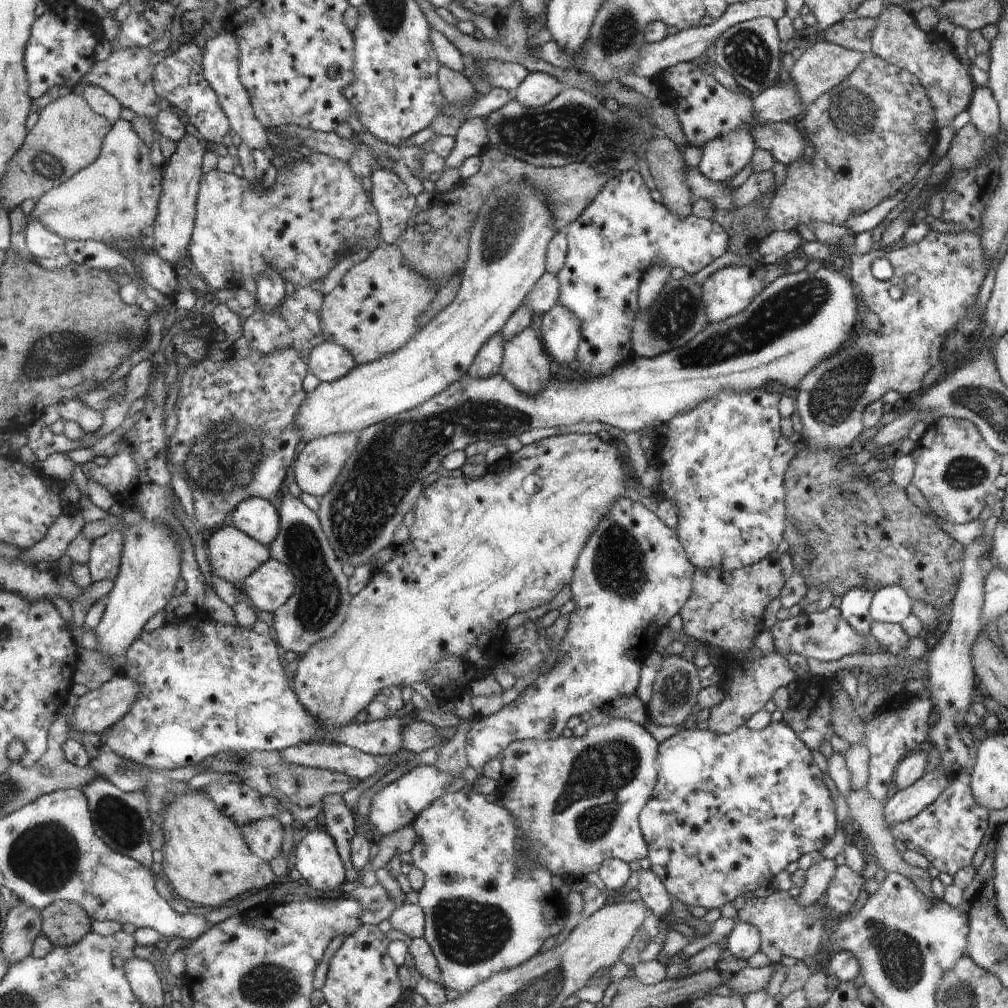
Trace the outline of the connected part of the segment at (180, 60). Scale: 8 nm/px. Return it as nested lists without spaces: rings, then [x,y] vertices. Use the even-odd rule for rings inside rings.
[[[185,40],[174,54],[161,60],[156,71],[156,90],[161,98],[168,100],[176,110],[182,110],[210,143],[224,142],[224,136],[233,134],[233,126],[225,108],[222,108],[218,92],[206,78],[203,61],[206,48],[202,50],[194,40]]]

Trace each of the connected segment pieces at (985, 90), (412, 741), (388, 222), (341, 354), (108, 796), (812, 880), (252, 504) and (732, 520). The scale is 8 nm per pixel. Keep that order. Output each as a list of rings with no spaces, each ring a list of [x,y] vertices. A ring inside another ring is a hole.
[[[988,84],[978,86],[978,90],[974,92],[973,103],[968,108],[968,114],[970,114],[970,123],[974,124],[984,136],[994,138],[998,134],[1001,112]]]
[[[425,721],[406,722],[406,727],[402,730],[402,749],[409,753],[418,753],[440,746],[442,737],[436,734],[437,729],[437,726]]]
[[[377,169],[370,178],[374,208],[381,217],[383,243],[394,245],[412,218],[414,196],[406,190],[402,179],[390,170]]]
[[[322,342],[308,354],[307,363],[310,370],[321,382],[332,382],[341,379],[352,371],[357,364],[354,364],[354,357],[350,352],[339,344]]]
[[[104,777],[94,780],[82,788],[89,796],[93,809],[94,824],[98,836],[101,836],[116,852],[135,858],[152,868],[154,866],[154,849],[152,848],[152,826],[155,820],[149,811],[150,794],[148,792],[126,792]]]
[[[822,859],[806,871],[806,884],[802,887],[802,893],[797,896],[802,906],[823,899],[826,889],[834,878],[836,867],[834,859]]]
[[[253,497],[241,503],[233,513],[233,523],[238,530],[268,547],[281,530],[278,513],[270,502]]]
[[[768,383],[760,390],[722,392],[706,398],[695,409],[670,420],[666,434],[654,439],[657,458],[650,465],[660,470],[660,484],[656,486],[659,499],[672,500],[678,510],[678,536],[689,560],[698,568],[726,569],[728,572],[760,563],[776,553],[784,532],[784,472],[788,462],[796,456],[796,448],[780,432],[778,402],[784,386]]]

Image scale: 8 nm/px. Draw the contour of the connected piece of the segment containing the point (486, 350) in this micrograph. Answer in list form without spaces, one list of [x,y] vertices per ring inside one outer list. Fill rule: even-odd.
[[[502,331],[496,336],[492,336],[485,347],[478,352],[477,358],[474,360],[473,366],[469,368],[468,378],[490,378],[494,374],[498,374],[504,352],[504,336]]]

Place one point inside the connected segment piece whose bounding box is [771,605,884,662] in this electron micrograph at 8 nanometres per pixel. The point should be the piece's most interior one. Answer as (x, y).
(825, 635)

